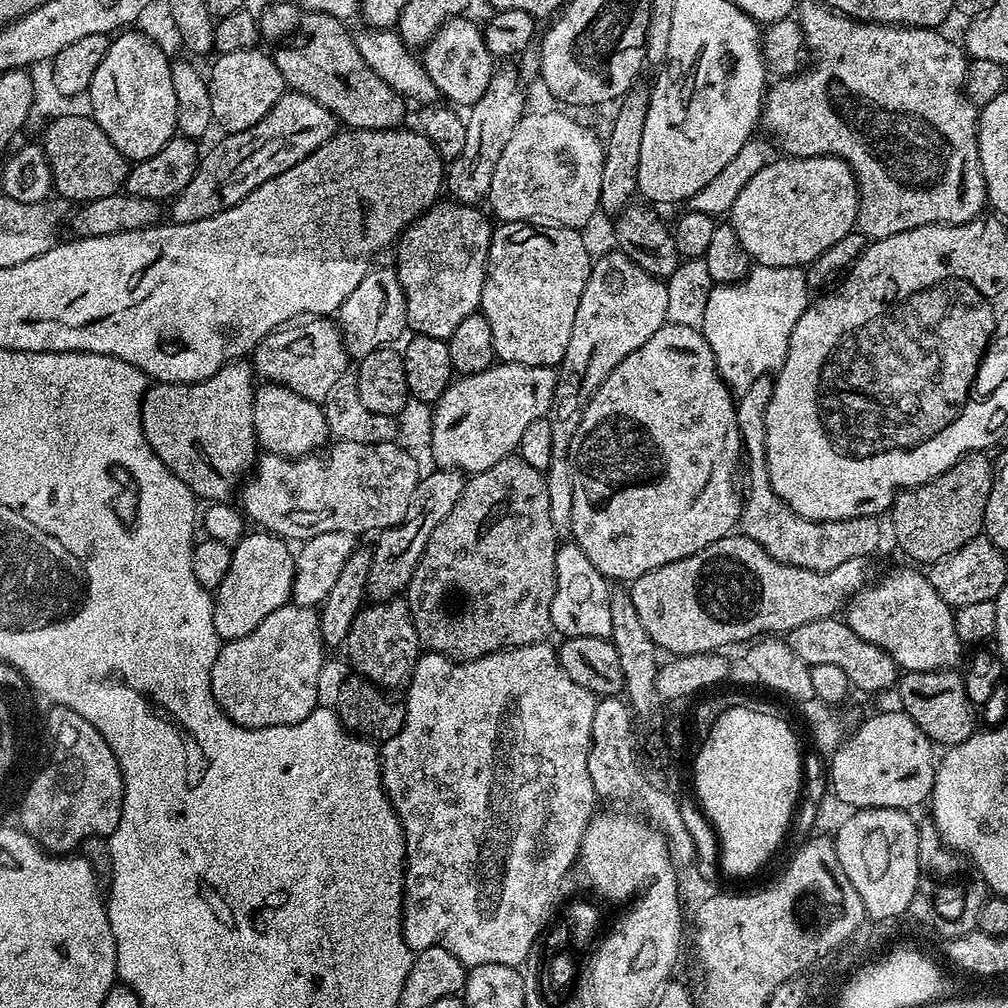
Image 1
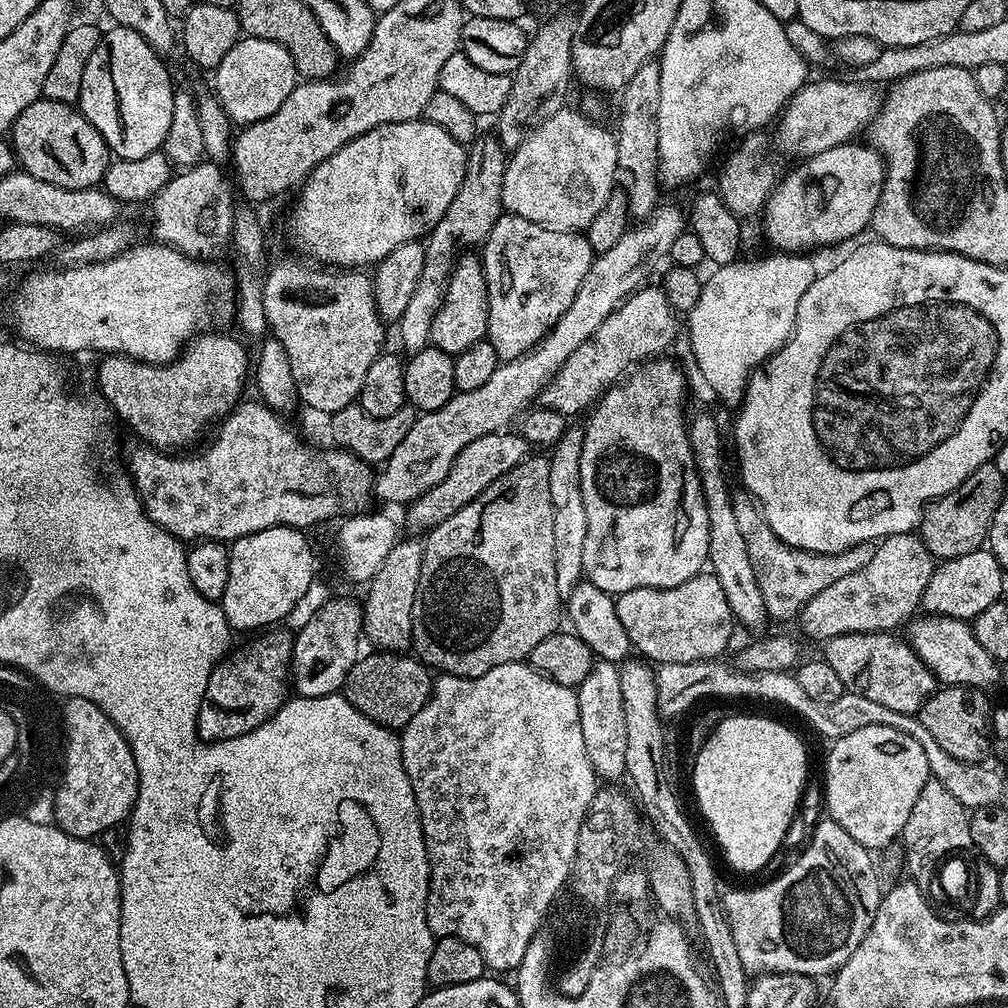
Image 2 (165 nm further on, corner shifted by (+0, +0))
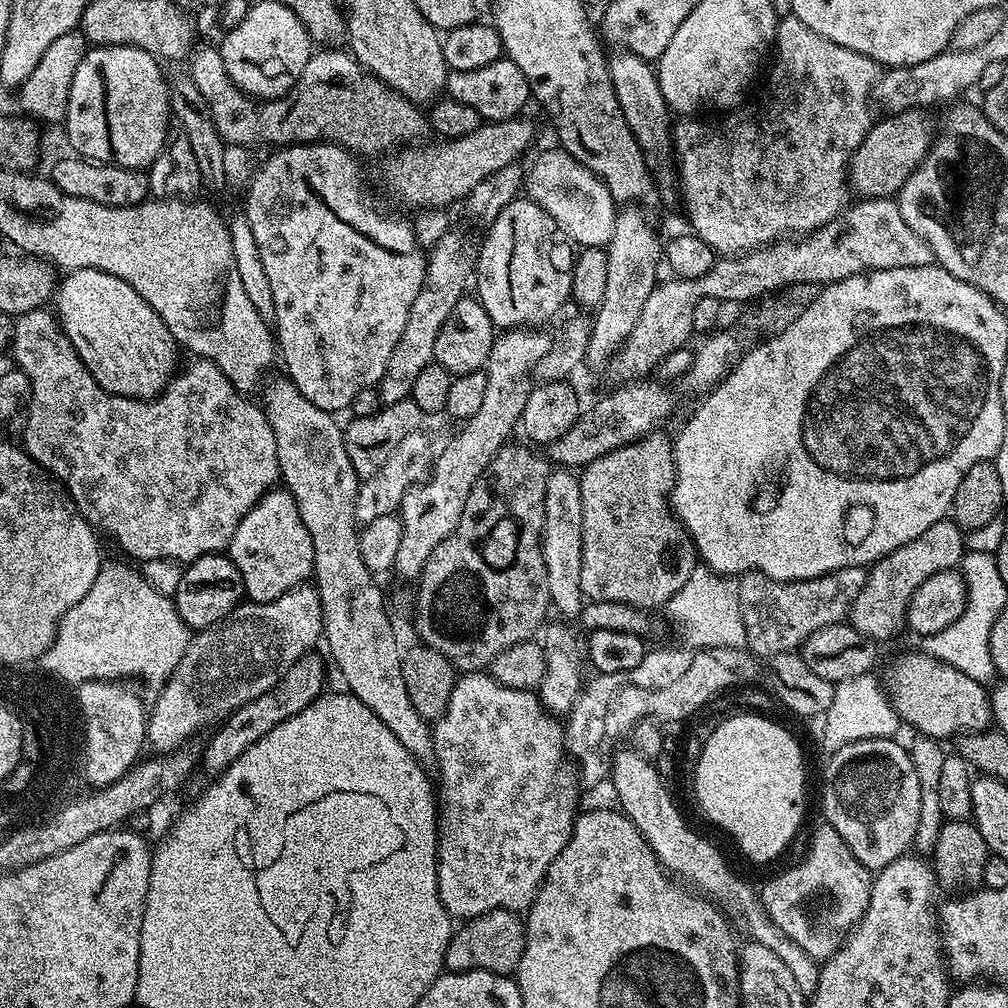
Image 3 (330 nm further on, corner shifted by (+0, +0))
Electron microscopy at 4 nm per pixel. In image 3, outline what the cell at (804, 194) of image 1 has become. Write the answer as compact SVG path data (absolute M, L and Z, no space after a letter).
M911 108L905 112L885 115L885 120L877 119L866 134L862 146L852 155L848 166L848 183L857 197L877 200L883 196L895 197L900 188L914 174L914 170L924 161L934 139L934 120L927 111Z

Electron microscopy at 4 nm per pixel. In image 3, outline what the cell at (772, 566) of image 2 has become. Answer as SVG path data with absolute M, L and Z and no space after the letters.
M867 567L843 568L841 572L802 580L775 580L757 571L743 573L738 583L747 651L757 658L797 651L816 630L841 623L849 615L854 598L858 598L858 590L867 581Z

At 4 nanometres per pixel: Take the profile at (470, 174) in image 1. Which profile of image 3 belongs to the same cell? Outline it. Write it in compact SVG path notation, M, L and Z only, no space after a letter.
M450 230L442 238L442 242L433 244L427 253L428 265L426 278L422 282L422 290L418 290L418 298L414 298L414 306L410 306L410 318L406 318L406 330L402 330L402 338L398 346L394 346L394 354L390 354L390 362L380 379L378 391L381 405L393 404L409 399L414 390L414 378L418 378L421 370L434 361L434 342L438 342L438 330L450 318L450 310L465 299L464 287L469 287L470 277L474 272L477 253L474 244L462 233Z

